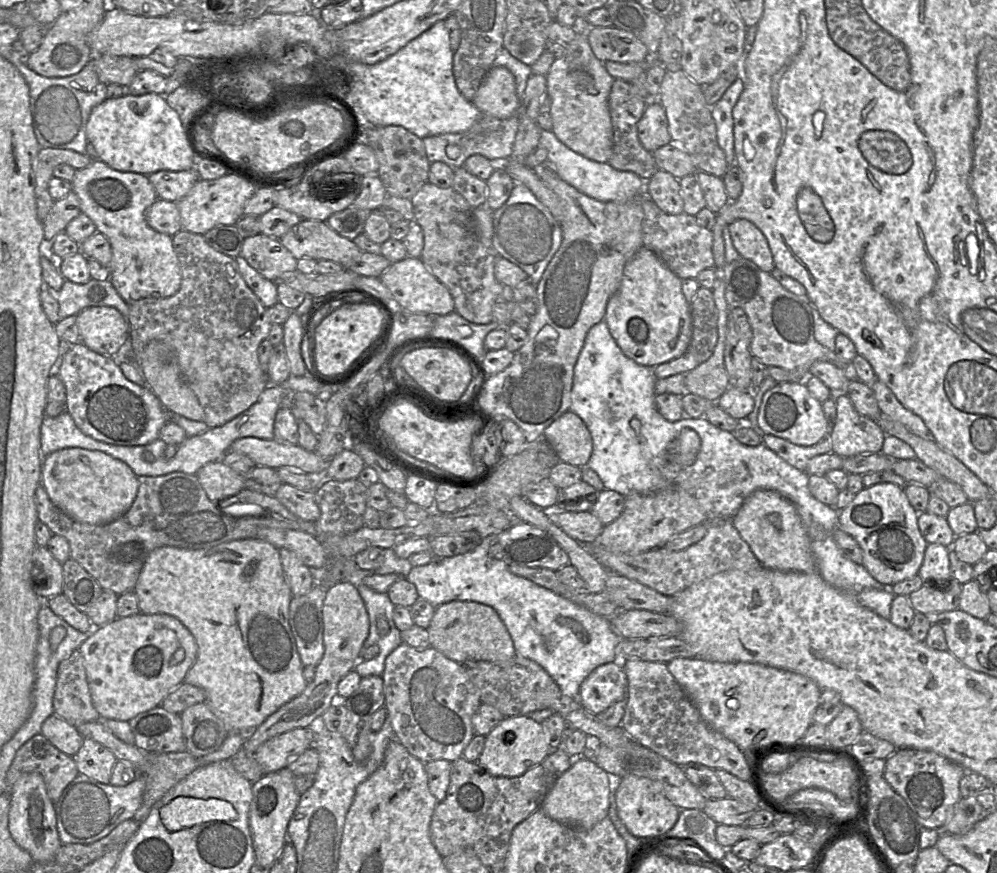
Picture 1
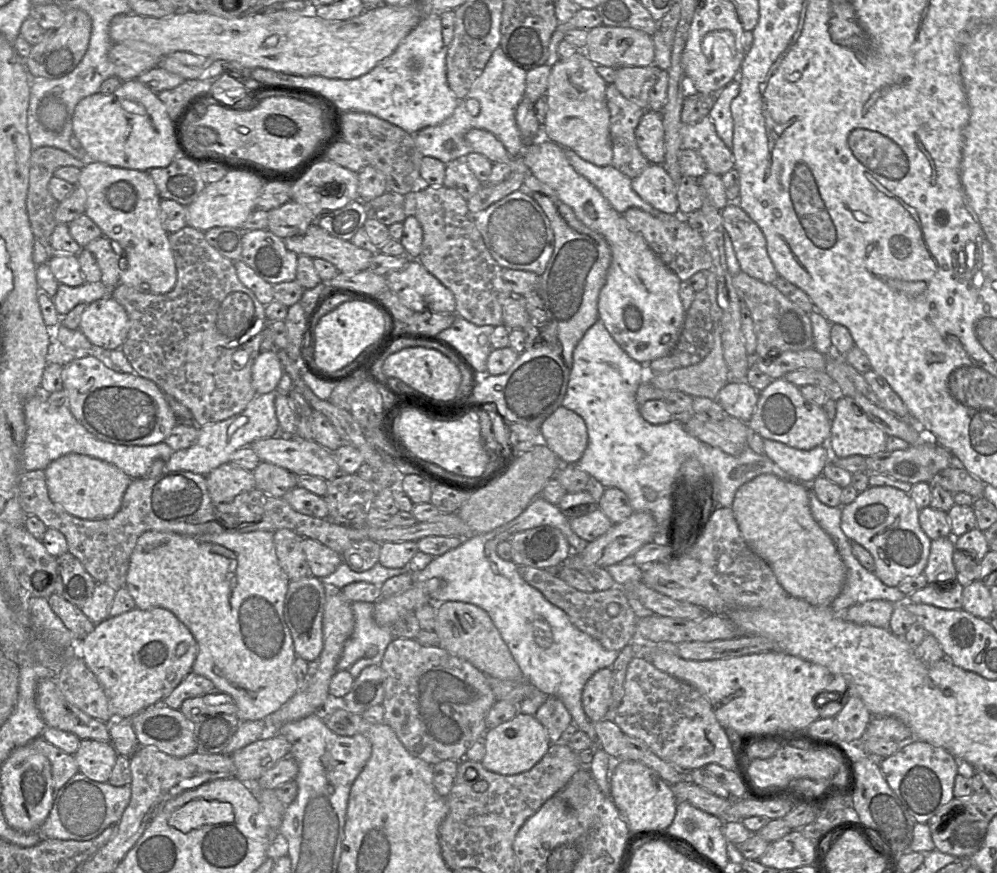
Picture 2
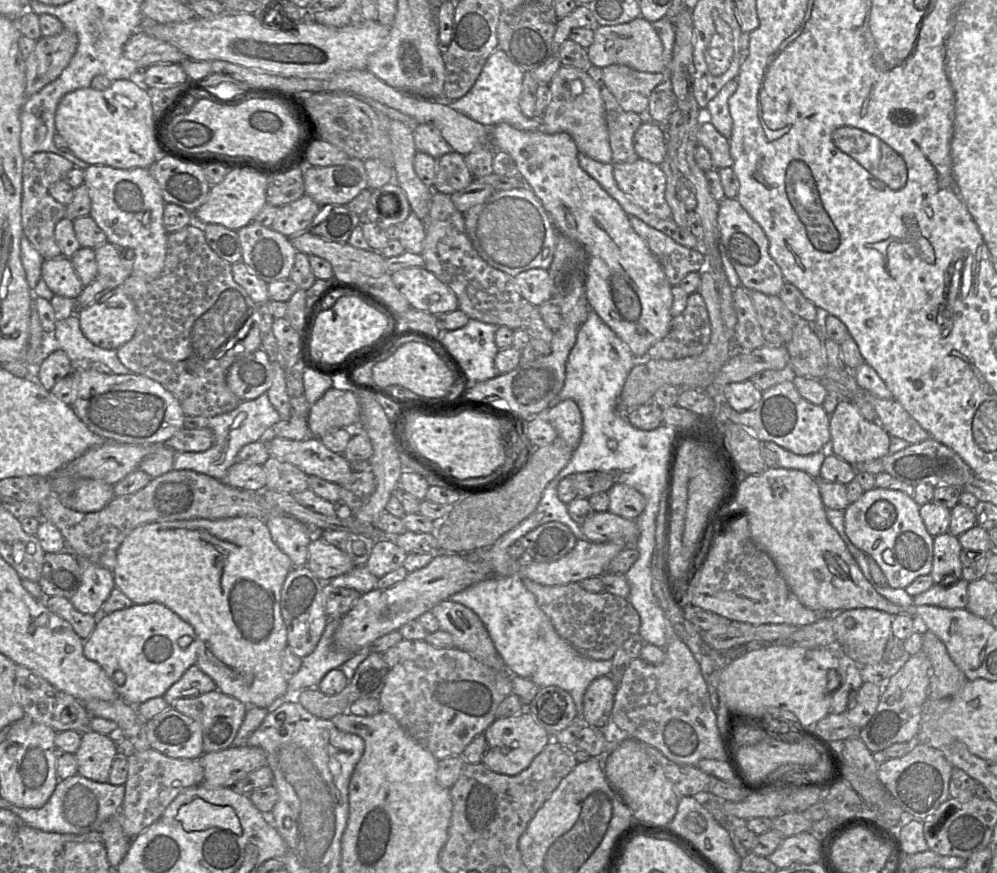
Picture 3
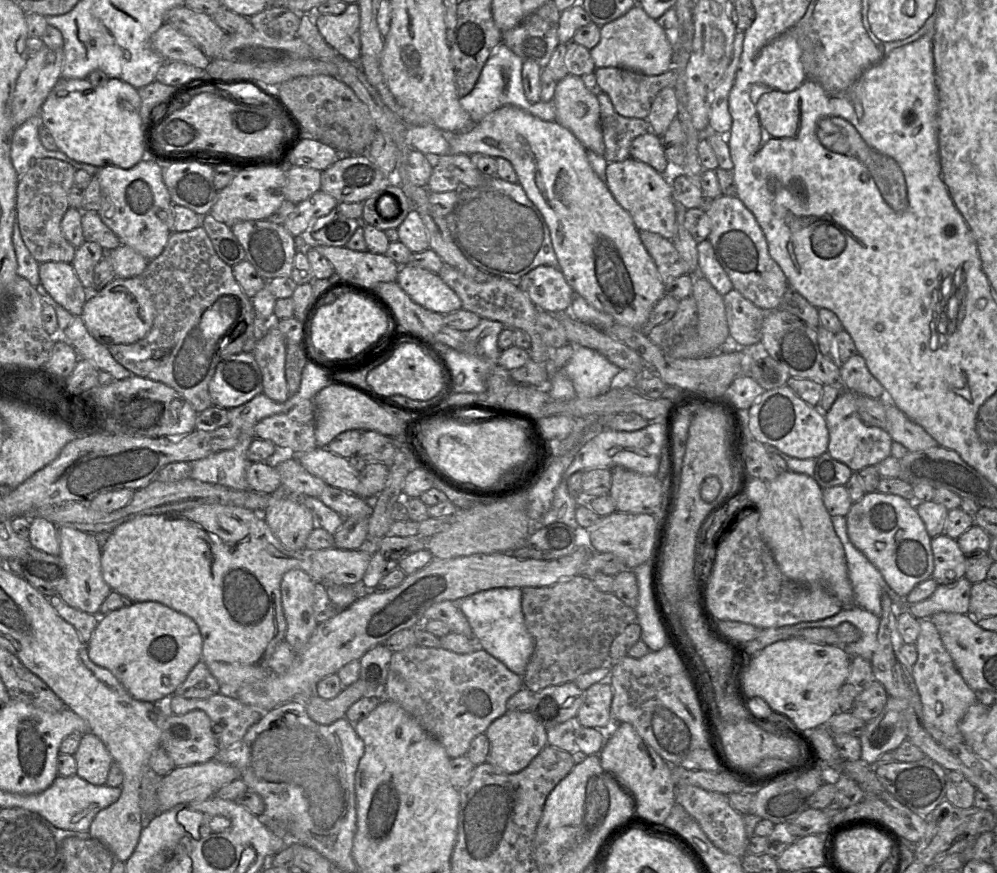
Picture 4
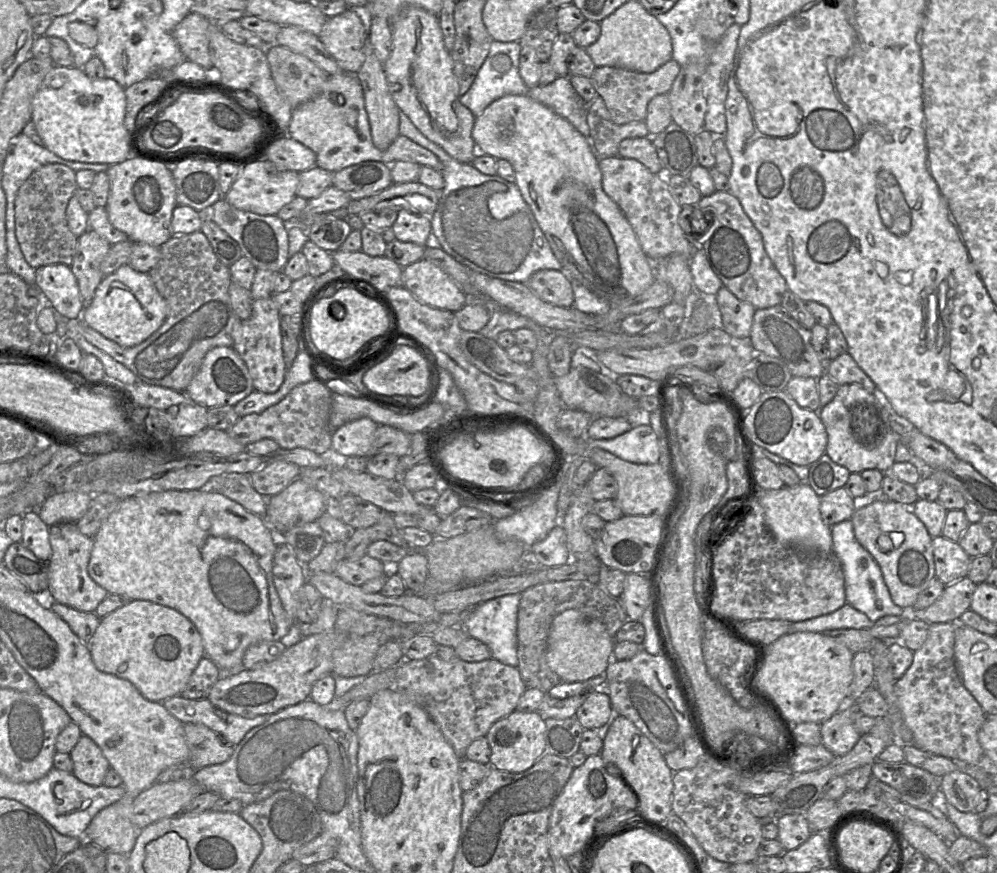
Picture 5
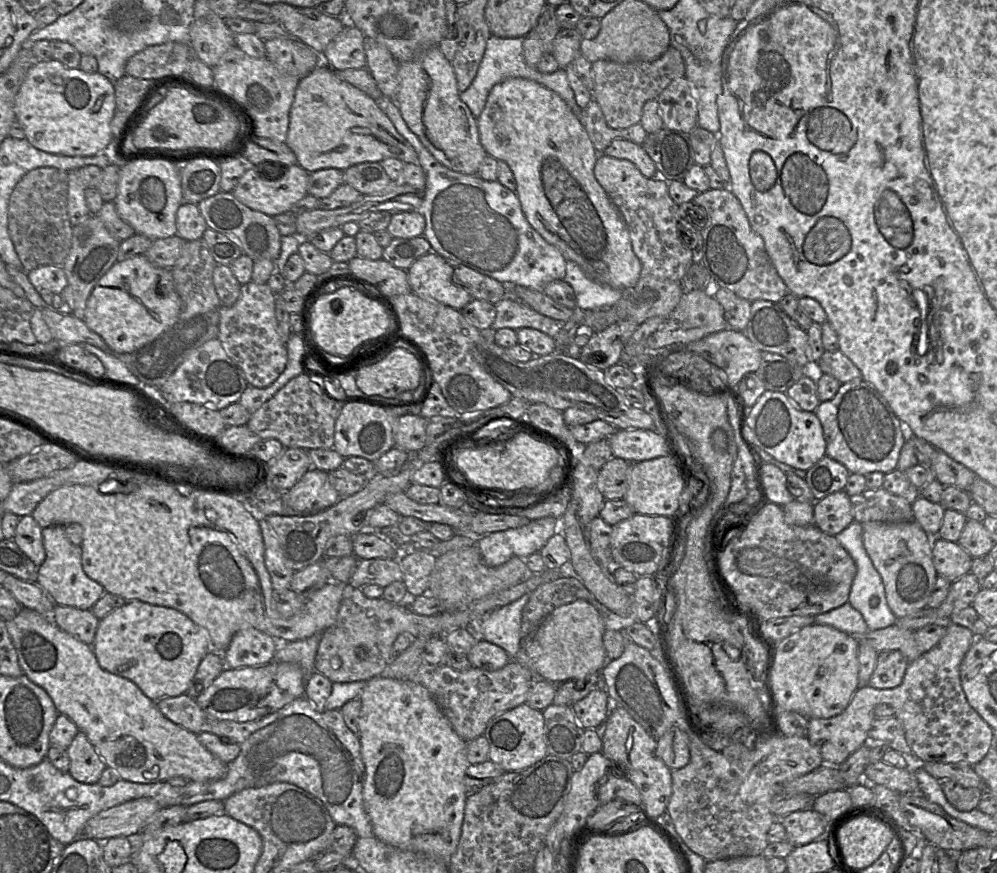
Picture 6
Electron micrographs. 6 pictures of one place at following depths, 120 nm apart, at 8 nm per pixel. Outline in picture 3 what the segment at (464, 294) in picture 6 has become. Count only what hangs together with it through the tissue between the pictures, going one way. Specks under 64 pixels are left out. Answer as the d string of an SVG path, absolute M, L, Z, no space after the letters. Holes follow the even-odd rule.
M425 267L397 270L391 279L412 308L432 315L459 309L455 293Z

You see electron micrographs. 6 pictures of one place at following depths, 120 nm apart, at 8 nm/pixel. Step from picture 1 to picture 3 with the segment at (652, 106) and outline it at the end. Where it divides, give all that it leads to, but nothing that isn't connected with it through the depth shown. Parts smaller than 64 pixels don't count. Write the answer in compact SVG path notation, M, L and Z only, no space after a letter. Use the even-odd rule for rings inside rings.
M646 119L634 134L633 145L639 158L661 165L667 154L665 128Z

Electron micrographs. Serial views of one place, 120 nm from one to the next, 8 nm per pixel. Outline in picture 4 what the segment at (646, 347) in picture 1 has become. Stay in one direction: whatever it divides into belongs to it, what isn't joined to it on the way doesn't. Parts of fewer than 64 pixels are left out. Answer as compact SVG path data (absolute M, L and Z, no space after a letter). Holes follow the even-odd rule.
M506 105L488 114L465 133L447 134L447 141L450 145L450 153L453 154L483 154L491 157L503 157L510 161L517 173L518 183L522 185L529 199L539 208L547 222L559 269L576 294L584 297L596 309L610 314L618 324L634 329L643 329L645 327L655 304L665 295L665 285L661 281L653 258L641 241L639 230L635 226L631 215L616 201L606 183L593 170L587 157L587 149L570 130L556 121L544 121L517 106Z

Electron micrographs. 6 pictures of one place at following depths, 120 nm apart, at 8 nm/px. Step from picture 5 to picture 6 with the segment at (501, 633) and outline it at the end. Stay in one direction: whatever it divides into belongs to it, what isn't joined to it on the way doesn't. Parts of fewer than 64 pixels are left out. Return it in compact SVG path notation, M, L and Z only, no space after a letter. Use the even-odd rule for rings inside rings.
M530 593L505 606L497 608L476 623L476 634L504 649L511 660L521 648L522 611Z

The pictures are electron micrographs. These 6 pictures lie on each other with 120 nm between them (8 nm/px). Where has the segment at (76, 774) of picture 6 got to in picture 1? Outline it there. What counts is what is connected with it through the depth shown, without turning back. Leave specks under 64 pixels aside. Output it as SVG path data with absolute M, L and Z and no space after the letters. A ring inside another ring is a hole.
M84 738L80 750L72 757L80 774L103 784L110 783L118 761L110 749L92 738Z

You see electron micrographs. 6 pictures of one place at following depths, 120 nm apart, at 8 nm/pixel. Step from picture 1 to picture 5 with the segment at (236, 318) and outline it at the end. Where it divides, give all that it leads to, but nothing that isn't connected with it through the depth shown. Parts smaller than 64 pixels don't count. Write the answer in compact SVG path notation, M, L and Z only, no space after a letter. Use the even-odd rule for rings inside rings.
M202 231L187 235L173 235L159 248L159 261L148 274L167 305L167 317L161 327L145 341L133 347L118 345L88 325L85 325L83 321L81 321L81 335L89 343L126 366L135 374L138 382L185 392L209 350L214 347L232 347L233 345L231 334L235 318L238 317L233 310L229 296L229 285L232 277L229 268L223 265L216 257L208 239Z

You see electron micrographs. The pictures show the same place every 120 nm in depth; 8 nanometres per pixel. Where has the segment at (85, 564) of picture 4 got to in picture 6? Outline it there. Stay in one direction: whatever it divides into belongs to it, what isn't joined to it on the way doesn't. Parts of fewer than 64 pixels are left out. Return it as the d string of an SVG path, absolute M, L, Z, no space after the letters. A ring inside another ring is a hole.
M55 525L42 529L45 561L39 566L37 584L56 604L89 610L104 594L104 588L90 579L81 566L81 547L72 544L65 534L64 526Z

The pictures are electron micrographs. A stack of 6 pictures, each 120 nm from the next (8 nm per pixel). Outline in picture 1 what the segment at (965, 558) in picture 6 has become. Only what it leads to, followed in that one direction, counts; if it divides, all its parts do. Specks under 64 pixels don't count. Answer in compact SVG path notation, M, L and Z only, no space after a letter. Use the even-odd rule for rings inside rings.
M928 543L923 563L918 573L924 584L942 586L943 584L941 583L949 583L951 581L949 552L949 547Z

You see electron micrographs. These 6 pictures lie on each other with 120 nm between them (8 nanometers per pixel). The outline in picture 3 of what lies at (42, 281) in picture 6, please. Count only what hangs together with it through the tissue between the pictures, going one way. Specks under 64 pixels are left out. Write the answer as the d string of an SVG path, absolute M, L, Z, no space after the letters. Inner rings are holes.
M64 256L45 259L41 277L54 295L77 299L84 288L71 259Z

